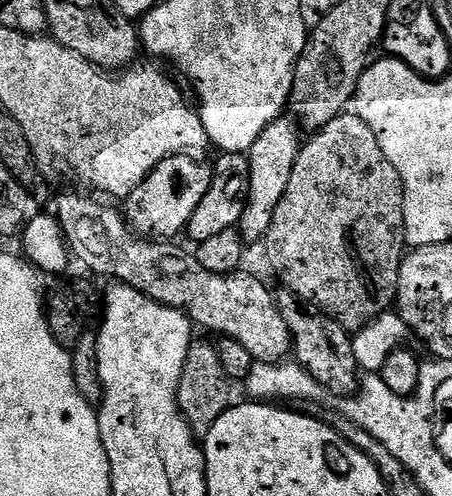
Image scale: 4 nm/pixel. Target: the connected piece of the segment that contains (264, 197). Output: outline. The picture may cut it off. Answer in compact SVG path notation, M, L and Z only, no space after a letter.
M281 117L266 125L266 129L262 129L262 137L258 137L258 141L254 141L254 145L246 152L250 161L248 200L244 203L238 224L245 244L251 245L259 239L260 242L267 240L270 221L274 221L274 209L278 209L278 201L282 201L286 185L290 185L290 173L294 173L294 165L300 156L300 135L302 136L301 128L291 118Z

